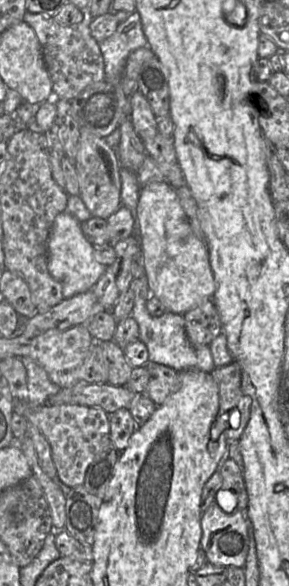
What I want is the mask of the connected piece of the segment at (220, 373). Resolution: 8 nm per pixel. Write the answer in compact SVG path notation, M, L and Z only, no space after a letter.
M236 362L226 366L214 368L210 372L219 387L219 411L215 421L228 421L230 412L238 410L240 422L236 429L229 426L225 430L227 440L239 440L244 432L251 411L251 398L241 389L241 368Z

